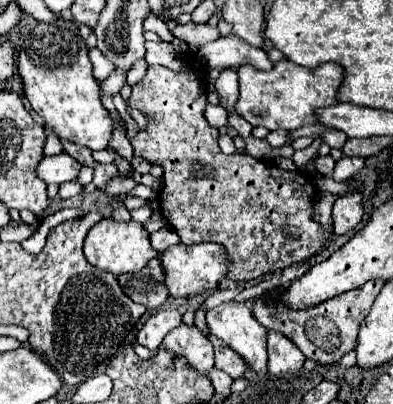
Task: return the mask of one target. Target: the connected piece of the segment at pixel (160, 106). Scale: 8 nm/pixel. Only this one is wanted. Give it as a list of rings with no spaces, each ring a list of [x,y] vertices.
[[[148,66],[146,76],[132,88],[128,100],[130,106],[138,108],[148,118],[148,128],[138,132],[132,140],[134,156],[146,158],[150,164],[158,164],[166,170],[164,190],[160,192],[160,210],[166,222],[178,232],[184,244],[218,242],[228,250],[234,262],[228,278],[236,282],[250,282],[264,274],[284,270],[296,262],[304,262],[314,254],[322,252],[334,238],[334,230],[314,220],[314,178],[306,172],[288,172],[274,168],[248,154],[224,156],[218,146],[218,130],[204,120],[206,92],[200,70],[172,72],[164,66]]]

